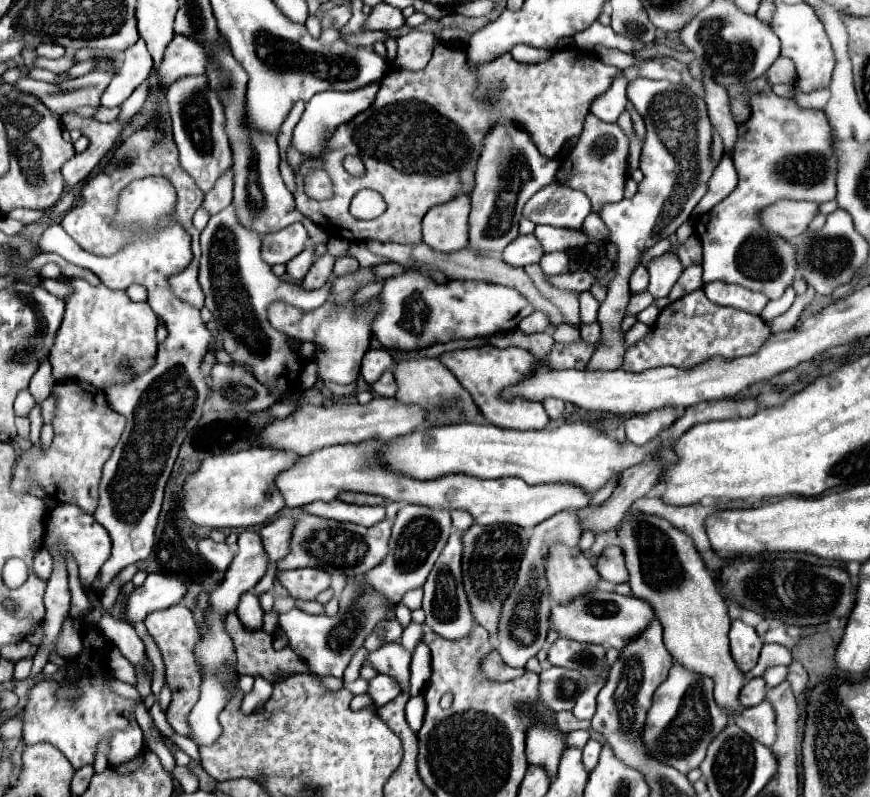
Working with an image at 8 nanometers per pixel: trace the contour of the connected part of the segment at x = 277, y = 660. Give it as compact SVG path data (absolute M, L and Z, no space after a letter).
M234 612L226 618L226 630L230 632L236 646L240 674L262 674L268 682L274 682L276 672L284 672L288 676L308 672L308 666L298 658L296 652L290 648L276 652L272 648L272 638L264 630L248 632L242 628Z

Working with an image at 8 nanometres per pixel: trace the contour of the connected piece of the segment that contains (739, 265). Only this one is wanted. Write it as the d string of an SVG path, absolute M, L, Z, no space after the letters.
M756 78L748 86L730 86L730 94L750 94L752 116L738 128L738 140L732 152L732 160L738 172L738 186L736 190L726 196L720 204L716 204L710 212L702 214L696 222L696 236L704 248L704 262L702 262L702 280L714 282L728 282L740 284L748 290L764 292L770 300L776 300L784 294L788 284L796 272L796 258L794 246L784 238L766 232L758 224L758 212L764 206L770 206L782 198L790 200L810 200L810 202L826 202L836 198L836 156L832 152L832 132L830 124L822 110L806 110L800 108L794 100L780 98L772 92L766 78Z

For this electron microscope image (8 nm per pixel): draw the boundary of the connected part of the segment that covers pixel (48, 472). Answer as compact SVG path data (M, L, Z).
M68 380L62 384L54 384L52 396L56 398L56 414L52 420L54 440L48 450L32 446L28 450L28 456L26 450L20 454L14 468L12 490L16 494L26 494L26 486L40 486L58 504L76 504L88 514L94 514L98 506L102 466L120 440L126 418L110 410L104 390L88 386L88 382Z

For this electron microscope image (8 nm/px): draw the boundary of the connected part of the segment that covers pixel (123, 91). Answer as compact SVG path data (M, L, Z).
M140 38L136 44L124 50L124 64L108 84L102 96L102 106L104 108L120 106L150 76L150 70L152 70L152 58L146 50L144 40Z

